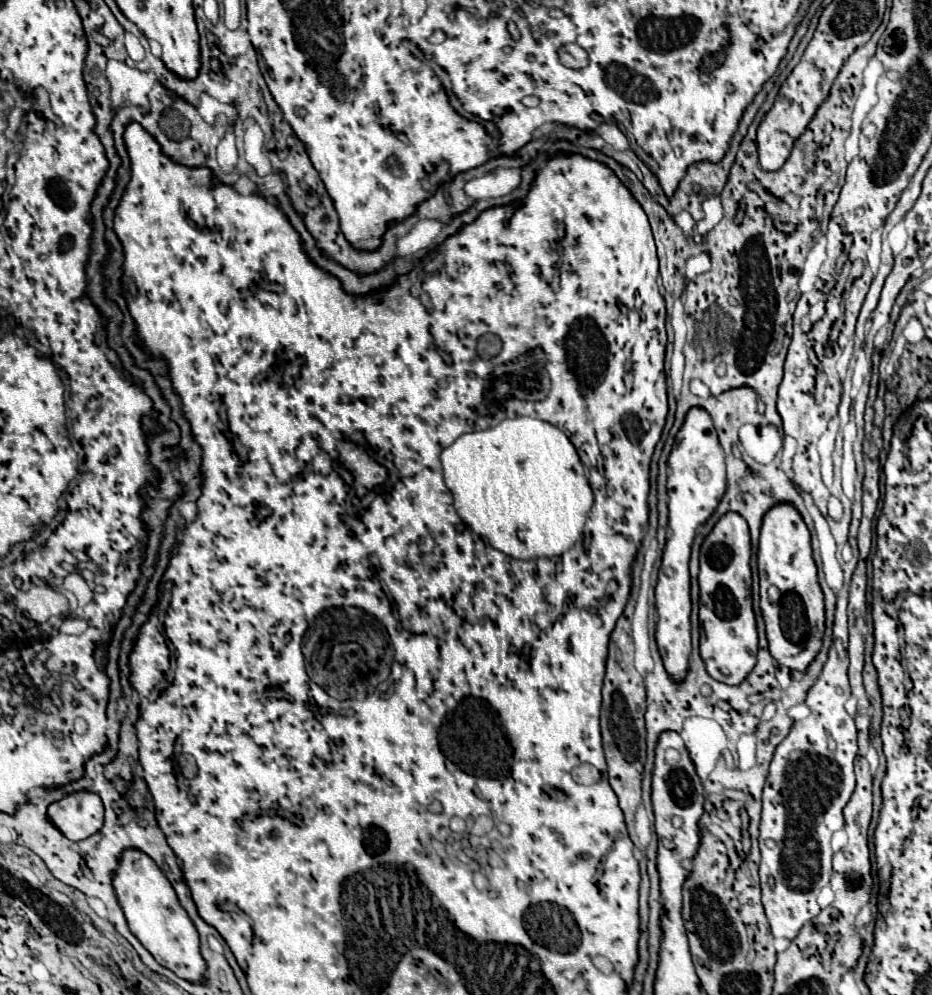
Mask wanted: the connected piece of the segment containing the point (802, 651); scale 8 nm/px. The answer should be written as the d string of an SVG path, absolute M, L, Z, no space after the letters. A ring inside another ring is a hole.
M776 504L772 506L762 520L760 528L760 546L758 546L758 574L760 574L760 608L766 622L766 636L770 644L772 656L778 660L780 666L788 666L792 672L804 672L808 664L816 658L820 646L822 646L822 634L824 634L824 594L818 584L816 576L816 564L812 558L812 546L810 546L810 532L800 516L800 512L792 504ZM774 584L780 590L780 602L772 604L766 596L766 590Z

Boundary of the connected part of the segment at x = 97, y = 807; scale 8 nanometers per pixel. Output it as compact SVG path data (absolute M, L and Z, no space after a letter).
M72 792L48 806L48 820L70 840L84 840L102 828L104 806L96 792Z

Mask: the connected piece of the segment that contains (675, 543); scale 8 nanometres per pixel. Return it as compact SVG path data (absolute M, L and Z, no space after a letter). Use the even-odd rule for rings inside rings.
M690 408L682 428L674 438L674 446L668 458L668 540L662 554L662 566L656 584L656 642L664 660L664 666L672 676L684 676L690 656L690 546L698 526L702 526L726 492L726 466L724 450L718 442L710 414L704 408Z

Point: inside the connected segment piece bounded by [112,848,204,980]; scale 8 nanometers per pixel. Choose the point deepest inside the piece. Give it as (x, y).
(154, 915)

